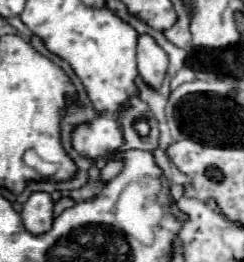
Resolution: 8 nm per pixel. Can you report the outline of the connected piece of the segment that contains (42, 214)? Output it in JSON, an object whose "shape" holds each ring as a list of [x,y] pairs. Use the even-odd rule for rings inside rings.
{"shape":[[[33,192],[23,204],[21,218],[31,234],[43,234],[53,224],[53,200],[47,192]]]}

